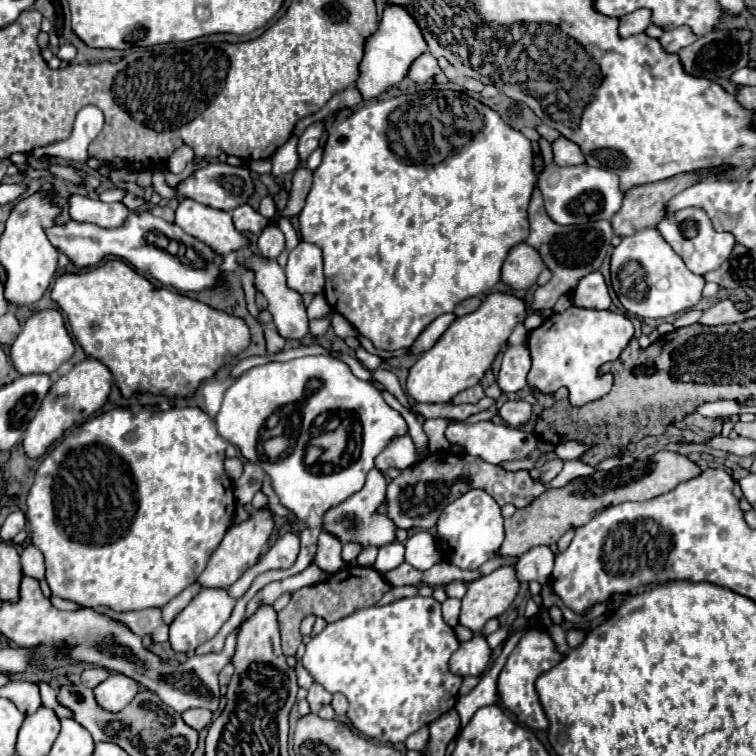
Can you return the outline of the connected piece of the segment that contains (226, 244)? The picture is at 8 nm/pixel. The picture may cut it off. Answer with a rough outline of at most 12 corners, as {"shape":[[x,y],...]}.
{"shape":[[180,199],[174,223],[222,255],[248,245],[230,213]]}

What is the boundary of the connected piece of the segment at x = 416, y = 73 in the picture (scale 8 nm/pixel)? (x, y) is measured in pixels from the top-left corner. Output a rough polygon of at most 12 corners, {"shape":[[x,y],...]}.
{"shape":[[428,51],[408,69],[414,83],[426,83],[440,73],[436,57]]}

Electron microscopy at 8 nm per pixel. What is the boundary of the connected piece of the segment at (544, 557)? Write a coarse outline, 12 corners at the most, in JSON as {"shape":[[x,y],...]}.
{"shape":[[532,547],[514,563],[520,583],[550,581],[554,553]]}

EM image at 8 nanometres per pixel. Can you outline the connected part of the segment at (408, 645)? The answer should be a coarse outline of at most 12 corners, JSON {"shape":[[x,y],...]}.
{"shape":[[434,597],[356,611],[302,665],[362,735],[402,743],[456,705]]}

